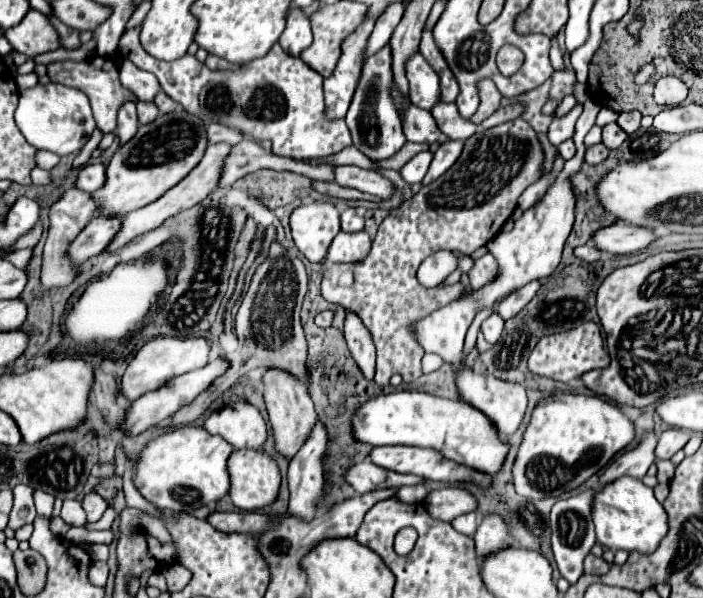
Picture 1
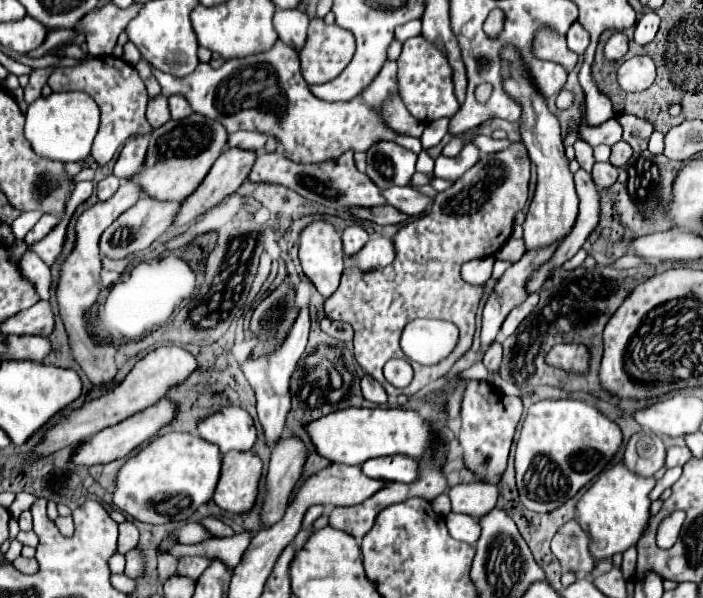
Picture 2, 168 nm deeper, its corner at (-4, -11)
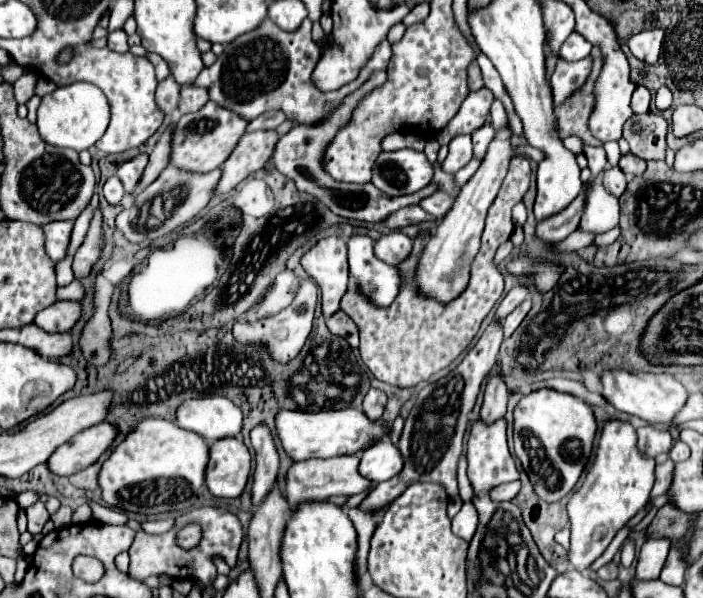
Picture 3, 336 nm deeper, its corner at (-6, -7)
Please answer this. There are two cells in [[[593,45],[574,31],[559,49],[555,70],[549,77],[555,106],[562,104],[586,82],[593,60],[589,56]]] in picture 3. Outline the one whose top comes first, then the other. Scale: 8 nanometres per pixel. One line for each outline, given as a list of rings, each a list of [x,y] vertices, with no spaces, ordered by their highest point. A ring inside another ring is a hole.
[[[574,31],[564,40],[564,44],[559,49],[558,57],[568,60],[568,62],[575,62],[589,57],[592,47],[593,45],[586,41],[583,35]]]
[[[590,56],[575,62],[557,58],[555,70],[549,77],[555,106],[583,86],[591,73],[592,61]]]

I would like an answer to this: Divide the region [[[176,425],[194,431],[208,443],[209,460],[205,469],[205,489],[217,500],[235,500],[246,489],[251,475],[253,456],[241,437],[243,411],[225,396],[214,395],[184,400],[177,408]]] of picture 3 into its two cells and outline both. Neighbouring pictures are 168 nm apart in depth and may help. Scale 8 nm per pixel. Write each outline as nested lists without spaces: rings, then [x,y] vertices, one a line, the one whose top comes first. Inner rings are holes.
[[[225,396],[188,399],[177,408],[176,425],[194,431],[211,446],[220,439],[241,436],[243,411]]]
[[[241,436],[220,439],[209,446],[205,489],[217,500],[235,500],[246,489],[251,475],[253,456]]]

